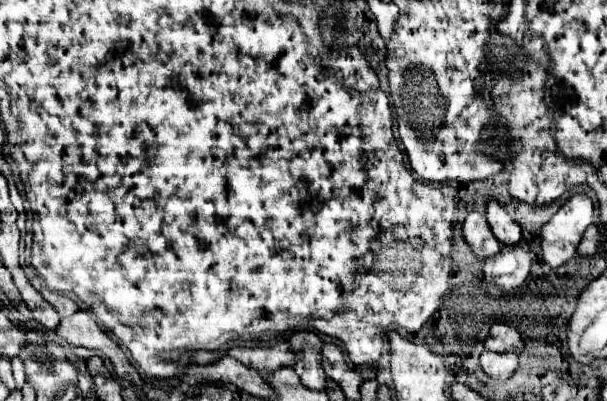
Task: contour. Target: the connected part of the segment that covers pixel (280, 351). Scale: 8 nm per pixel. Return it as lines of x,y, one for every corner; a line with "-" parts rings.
286,341
270,347
232,347
228,355
262,375
276,371
280,365
292,367
294,361
294,353
288,349

